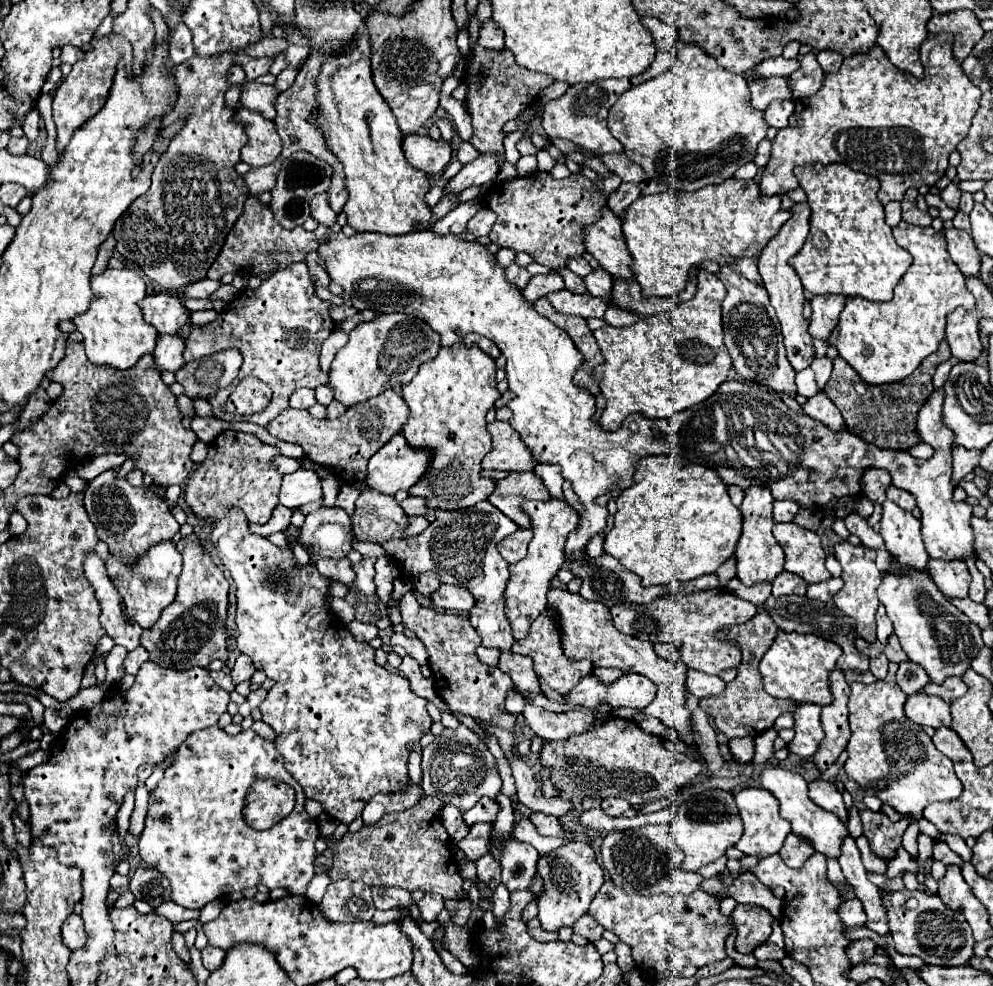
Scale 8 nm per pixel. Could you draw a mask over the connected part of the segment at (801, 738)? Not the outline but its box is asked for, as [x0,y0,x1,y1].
[789,704,825,758]

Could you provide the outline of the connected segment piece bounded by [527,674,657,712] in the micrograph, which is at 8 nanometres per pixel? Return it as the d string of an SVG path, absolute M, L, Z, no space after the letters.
M589 674L589 676L583 676L583 680L579 680L577 686L573 686L569 690L569 694L565 694L565 704L559 704L557 700L551 700L541 692L539 694L529 694L527 698L533 702L533 706L539 706L539 708L549 710L549 712L569 712L569 710L575 710L577 706L579 708L597 708L599 704L609 704L611 708L637 708L637 710L643 710L645 706L649 706L653 702L655 694L657 694L657 688L653 688L653 682L647 680L641 674L623 674L619 680L615 680L611 684L605 684L595 674Z

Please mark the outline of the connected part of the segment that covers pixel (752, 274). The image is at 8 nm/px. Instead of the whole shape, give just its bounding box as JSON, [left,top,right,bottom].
[731,258,763,284]

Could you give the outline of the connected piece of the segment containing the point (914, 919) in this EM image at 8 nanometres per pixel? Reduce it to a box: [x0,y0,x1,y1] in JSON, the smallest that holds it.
[885,890,973,966]

